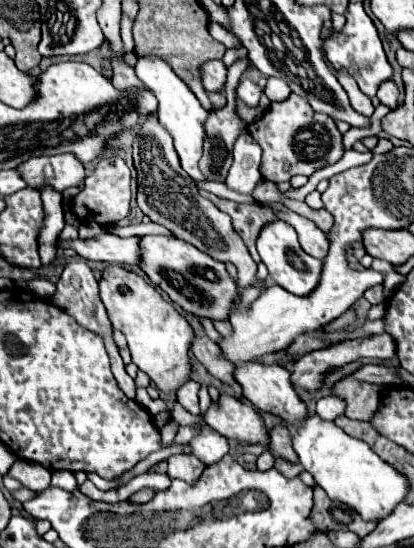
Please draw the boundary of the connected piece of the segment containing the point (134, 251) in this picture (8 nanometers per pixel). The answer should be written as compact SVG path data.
M109 232L89 240L57 240L57 248L73 248L85 260L99 260L109 264L139 262L139 238L119 238Z

